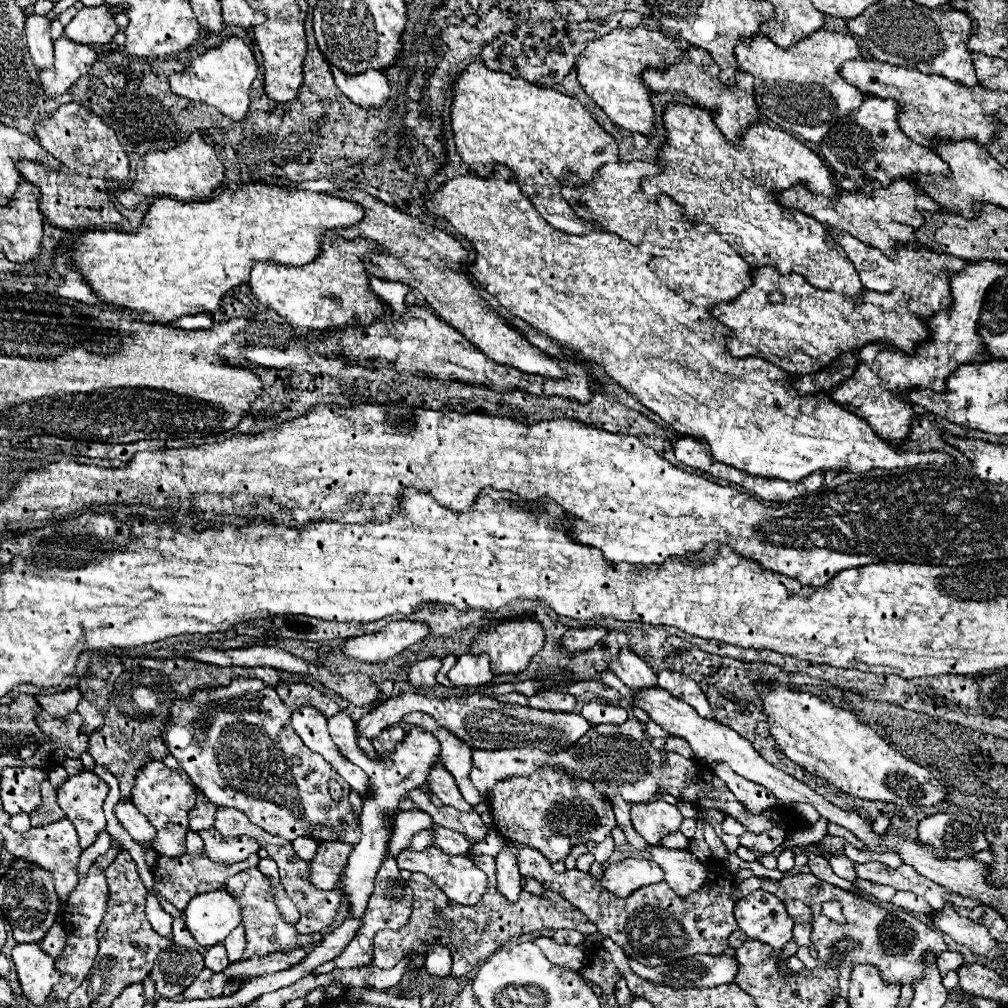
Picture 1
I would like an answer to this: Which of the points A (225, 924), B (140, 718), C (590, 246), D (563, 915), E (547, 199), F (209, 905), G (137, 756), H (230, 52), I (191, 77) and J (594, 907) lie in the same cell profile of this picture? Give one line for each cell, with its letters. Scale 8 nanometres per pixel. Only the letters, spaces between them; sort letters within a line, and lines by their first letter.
A F
B G
C
D
E
H I
J

